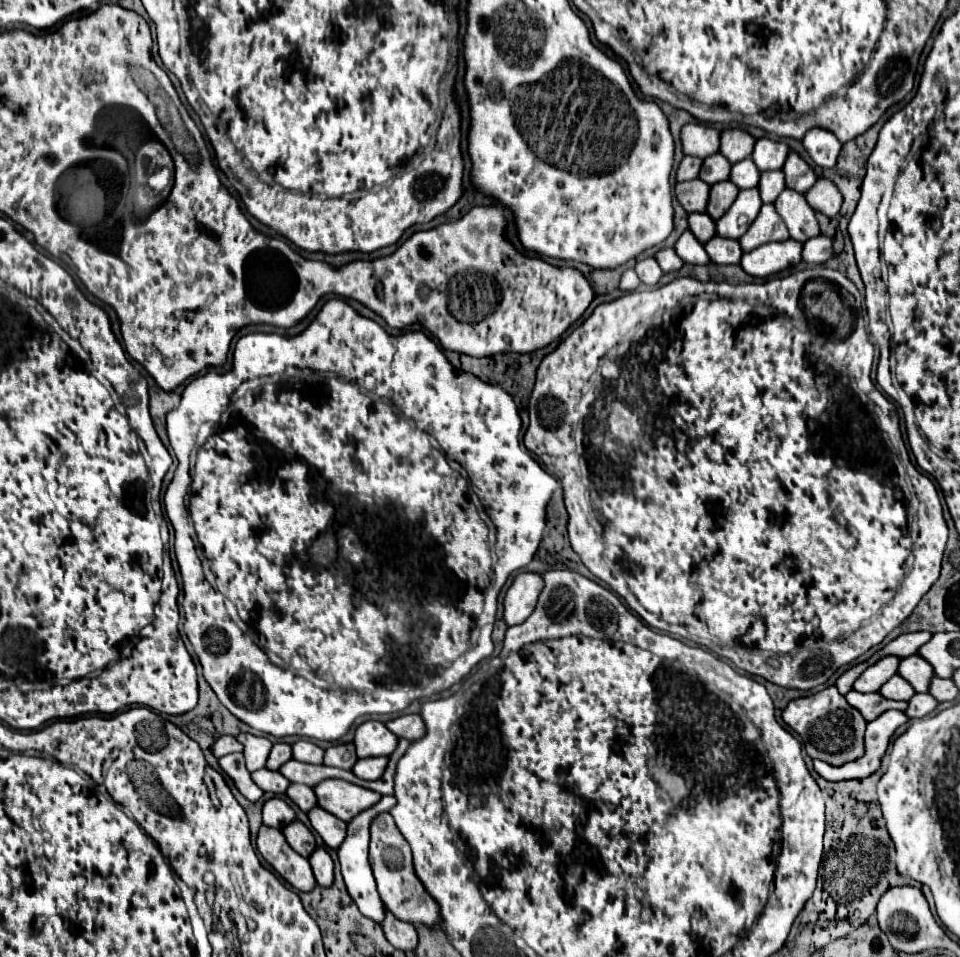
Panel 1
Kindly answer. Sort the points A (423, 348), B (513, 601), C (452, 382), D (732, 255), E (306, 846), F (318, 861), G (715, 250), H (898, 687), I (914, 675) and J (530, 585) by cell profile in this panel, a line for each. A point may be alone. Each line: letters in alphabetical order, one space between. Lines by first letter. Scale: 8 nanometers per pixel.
A C
B J
D G
E
F
H
I

